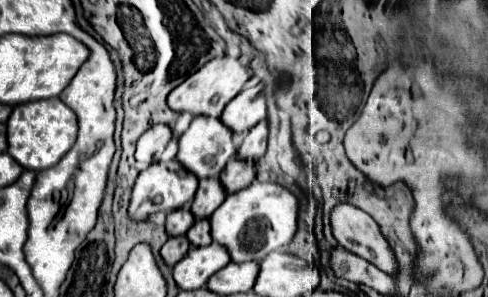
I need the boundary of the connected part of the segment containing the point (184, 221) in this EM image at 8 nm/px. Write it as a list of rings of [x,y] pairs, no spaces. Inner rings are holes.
[[[181,207],[179,211],[167,213],[165,227],[167,227],[169,235],[179,235],[179,233],[185,233],[193,223],[195,223],[195,217],[193,217],[191,209],[189,207]]]

